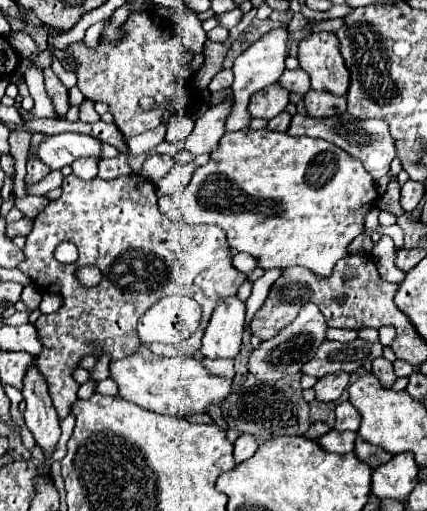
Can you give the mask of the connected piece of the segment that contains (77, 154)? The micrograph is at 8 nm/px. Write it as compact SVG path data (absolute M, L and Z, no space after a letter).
M58 134L46 138L38 148L38 158L46 162L52 170L70 166L78 158L102 160L102 142L88 134Z

